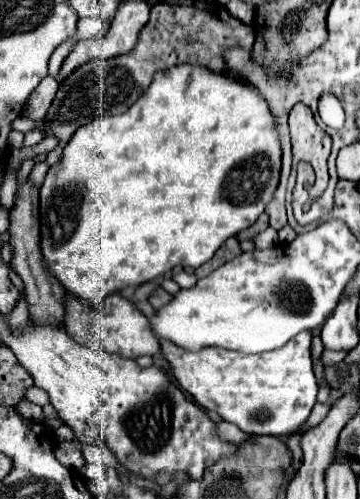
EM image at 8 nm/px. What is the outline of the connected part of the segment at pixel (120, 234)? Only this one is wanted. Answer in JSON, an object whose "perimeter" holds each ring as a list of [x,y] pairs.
{"perimeter":[[[175,65],[165,71],[157,71],[149,89],[121,115],[99,117],[89,125],[77,129],[75,137],[65,145],[63,157],[59,163],[51,165],[45,183],[41,187],[41,249],[51,273],[63,283],[63,287],[77,295],[79,299],[91,301],[93,307],[103,305],[105,297],[115,291],[123,291],[125,287],[137,287],[145,281],[151,281],[173,267],[191,267],[207,263],[215,251],[239,231],[251,227],[257,217],[265,211],[267,203],[273,199],[281,177],[281,137],[277,131],[277,123],[273,111],[269,109],[267,99],[259,93],[257,87],[245,81],[237,81],[223,71],[211,71],[201,65]]]}

